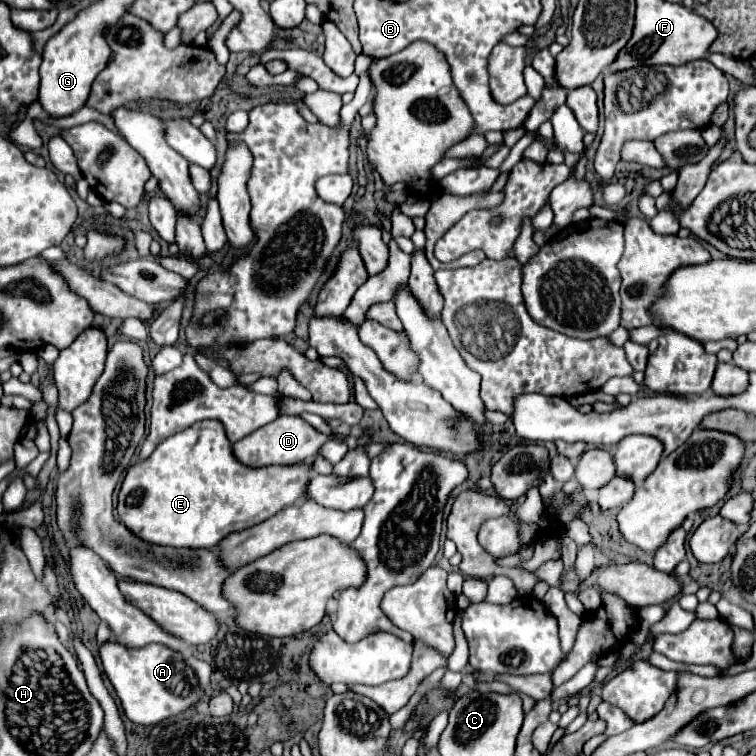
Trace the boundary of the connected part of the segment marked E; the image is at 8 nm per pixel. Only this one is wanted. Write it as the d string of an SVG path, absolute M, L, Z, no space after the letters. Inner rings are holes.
M202 420L190 428L164 440L150 460L134 464L124 478L118 496L118 514L128 528L142 540L174 548L212 548L222 542L222 538L232 532L242 532L258 522L268 520L282 508L306 498L306 484L314 470L312 462L290 464L290 466L264 466L250 468L244 466L232 452L230 440L226 440L226 430L218 420Z

